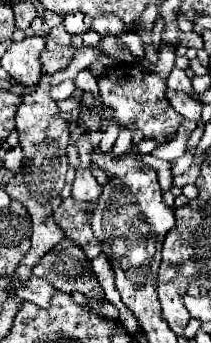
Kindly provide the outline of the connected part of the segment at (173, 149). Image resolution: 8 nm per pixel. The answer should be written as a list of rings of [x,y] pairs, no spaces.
[[[181,127],[181,129],[177,131],[175,139],[169,141],[169,145],[167,145],[167,143],[165,143],[165,145],[159,145],[157,149],[151,151],[151,155],[173,163],[175,159],[179,159],[179,157],[185,153],[185,143],[187,143],[187,139],[189,139],[189,131],[187,131],[185,127]]]

